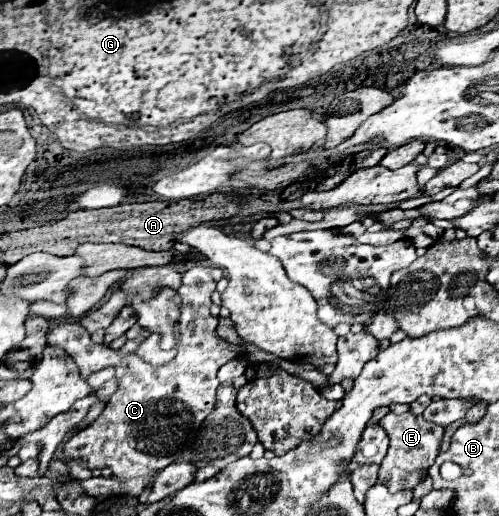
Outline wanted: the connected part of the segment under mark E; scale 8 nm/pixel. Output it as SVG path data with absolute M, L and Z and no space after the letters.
M410 411L404 413L404 415L388 413L380 421L380 425L388 433L388 437L390 437L390 449L388 449L388 455L380 463L378 481L384 483L386 487L390 487L390 491L414 489L426 477L428 467L438 457L438 445L442 441L444 427L434 425L434 423L428 423L424 417L412 415Z

